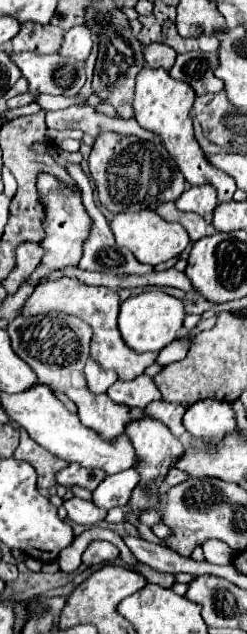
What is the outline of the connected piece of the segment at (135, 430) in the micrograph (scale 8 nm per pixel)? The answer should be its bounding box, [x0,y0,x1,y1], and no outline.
[106,415,184,523]

